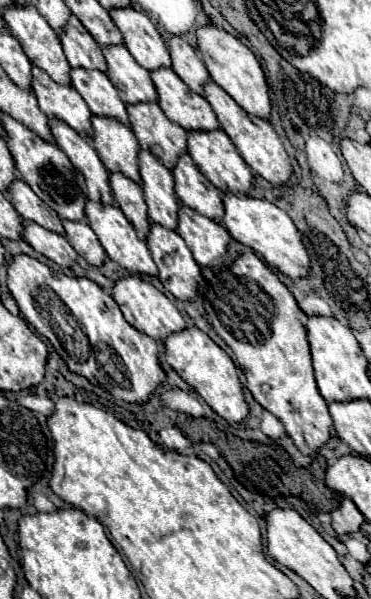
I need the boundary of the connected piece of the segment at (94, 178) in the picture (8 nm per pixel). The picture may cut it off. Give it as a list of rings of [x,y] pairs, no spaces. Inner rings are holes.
[[[50,118],[50,132],[54,142],[66,152],[72,166],[82,172],[88,186],[88,200],[102,202],[102,204],[114,204],[112,190],[108,184],[108,170],[98,160],[98,154],[94,152],[92,144],[74,128],[70,128],[66,122],[58,118]]]

